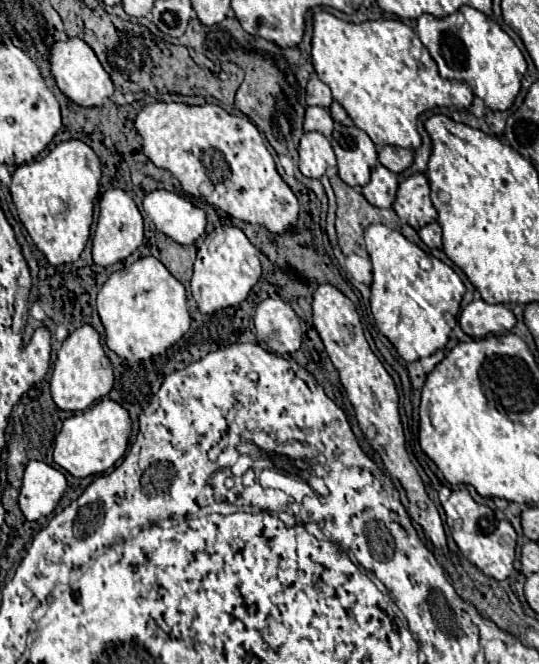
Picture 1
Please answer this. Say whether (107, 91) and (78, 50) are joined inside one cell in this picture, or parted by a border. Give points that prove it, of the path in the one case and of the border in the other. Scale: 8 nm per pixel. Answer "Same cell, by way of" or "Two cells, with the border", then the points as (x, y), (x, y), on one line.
Same cell, by way of (89, 73)

